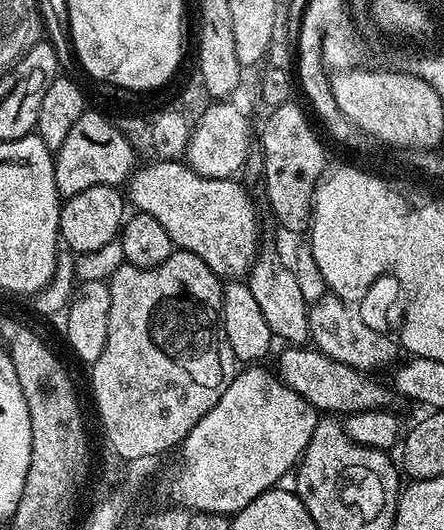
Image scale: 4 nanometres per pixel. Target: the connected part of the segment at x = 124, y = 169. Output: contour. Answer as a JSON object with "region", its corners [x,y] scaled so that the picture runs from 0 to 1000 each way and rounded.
{"region":[[[205,204],[189,206],[173,234],[155,242],[146,272],[137,272],[137,279],[122,285],[119,296],[128,355],[144,375],[209,355],[212,349],[275,353],[295,336],[309,313],[304,283],[266,245],[261,232]]]}

